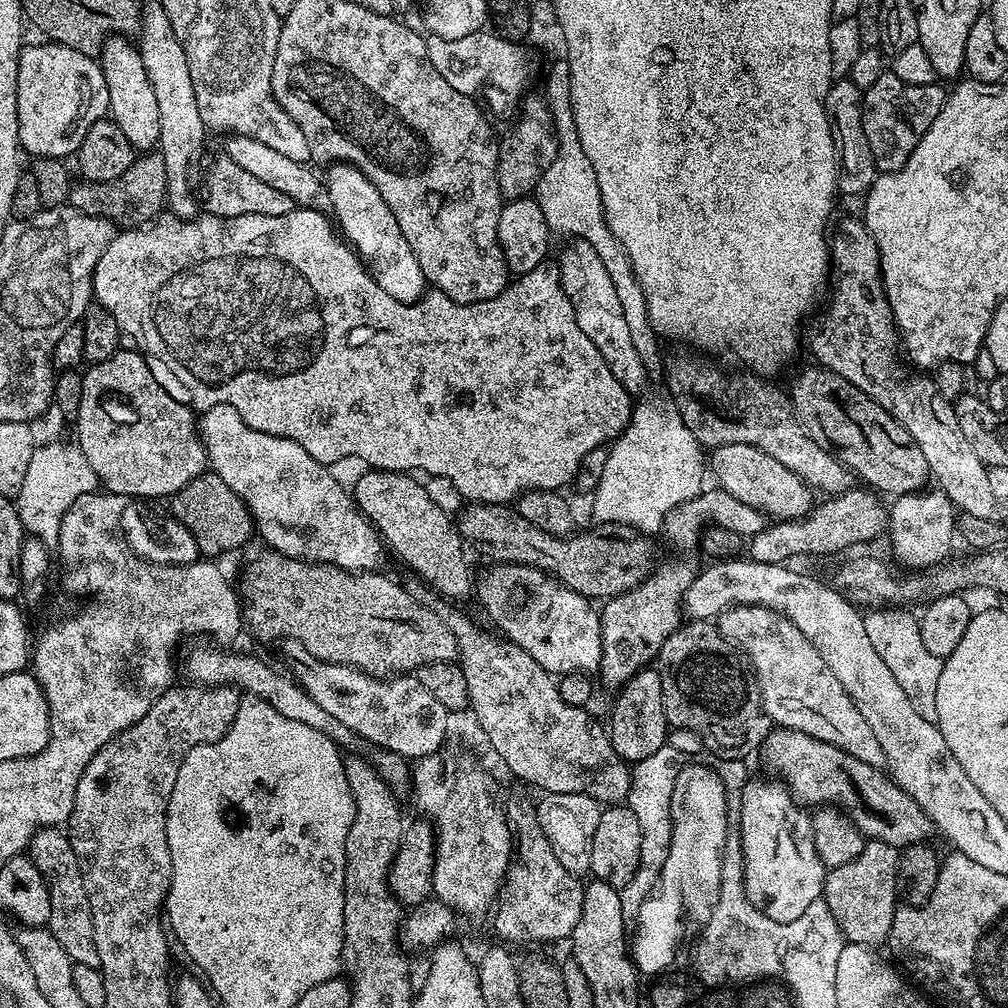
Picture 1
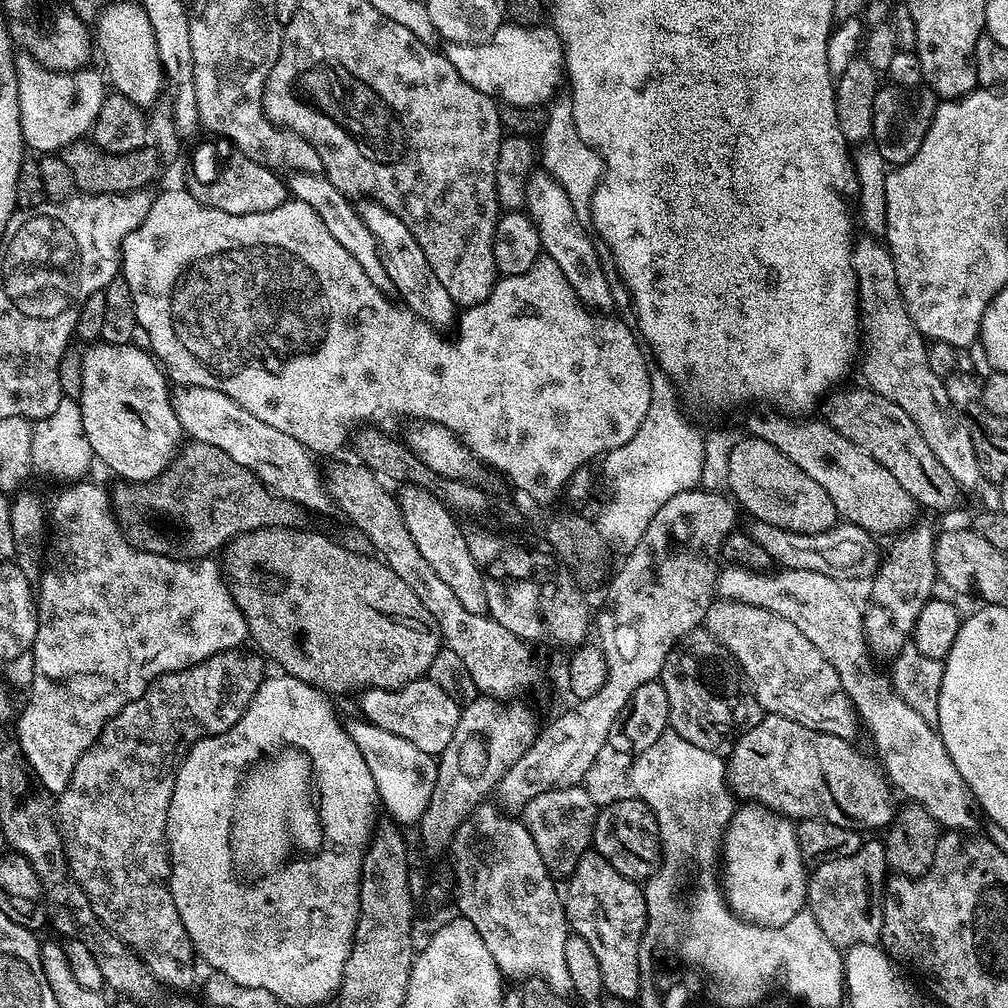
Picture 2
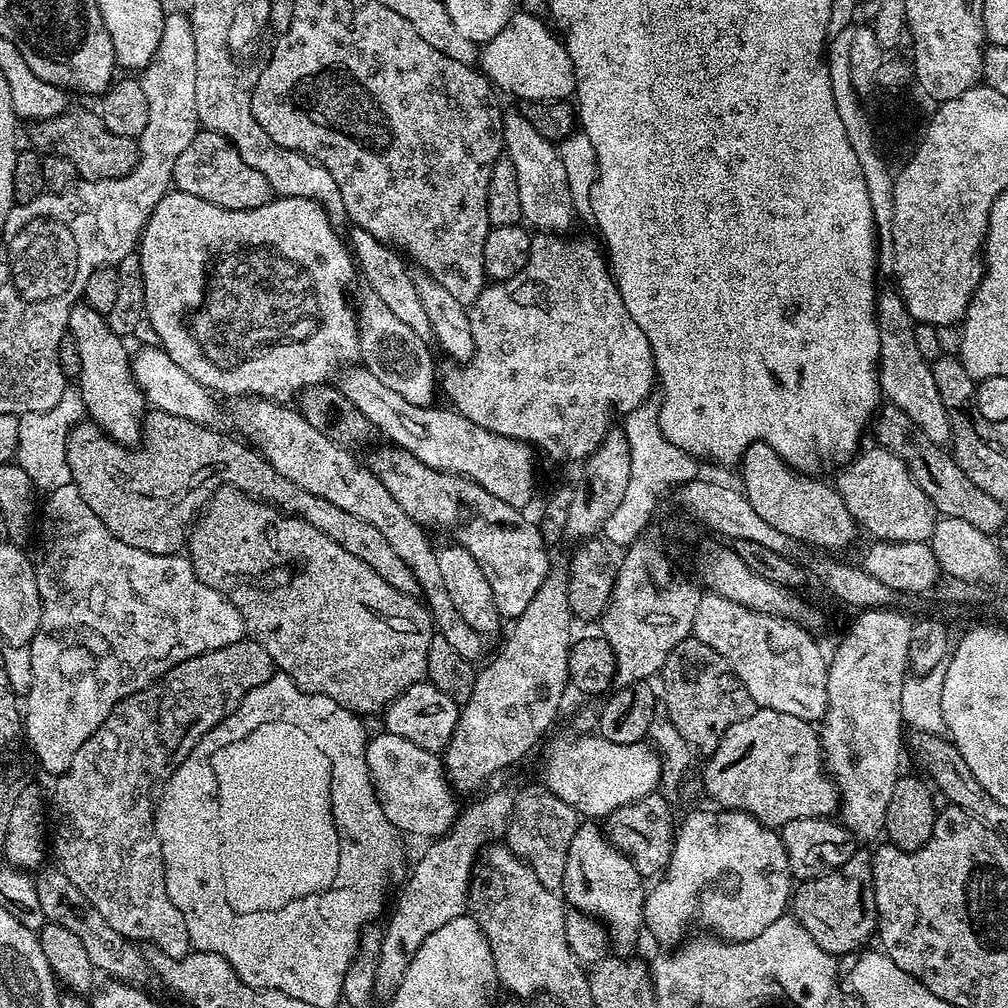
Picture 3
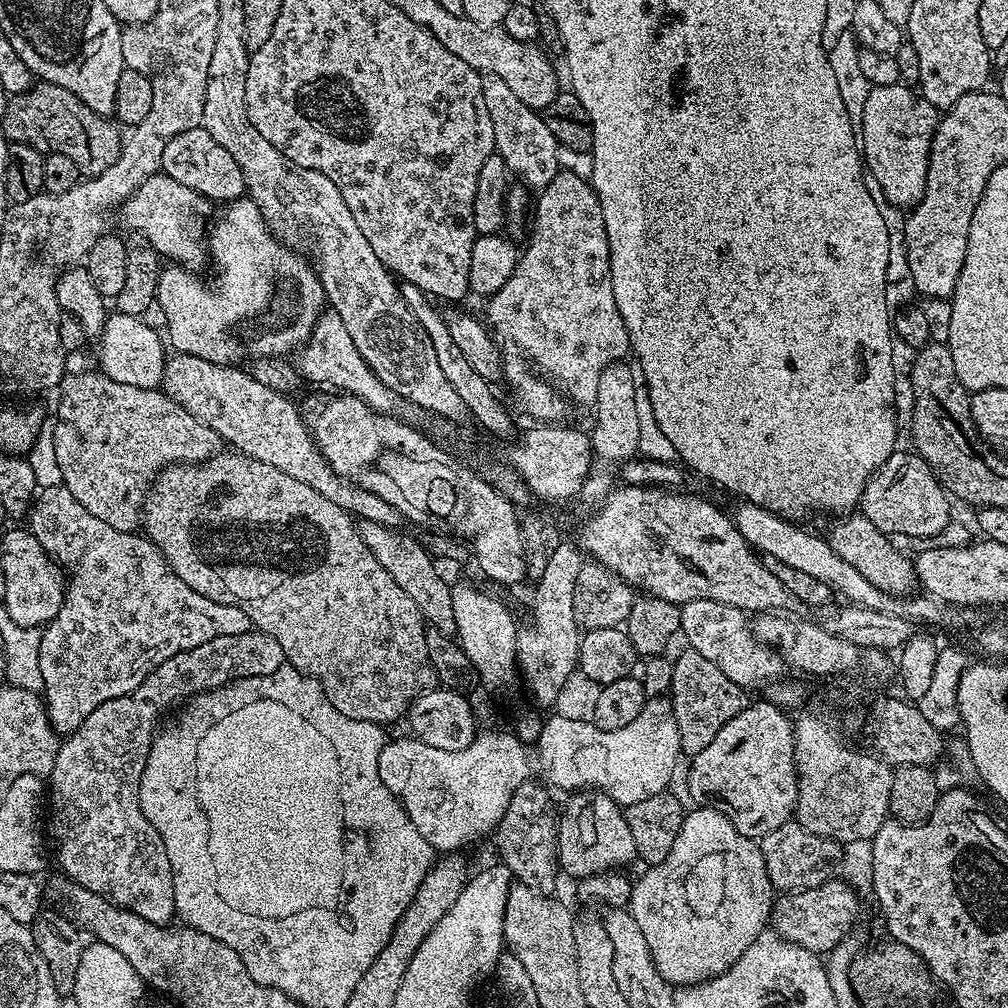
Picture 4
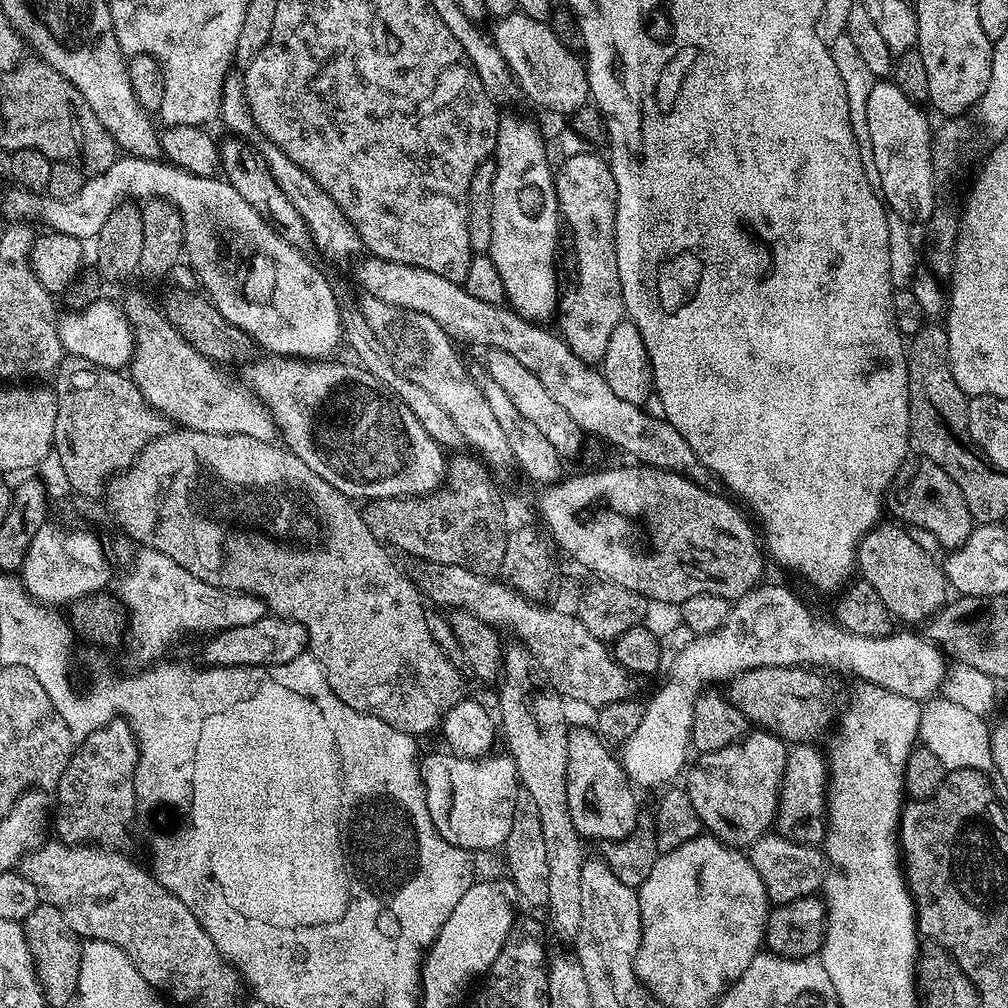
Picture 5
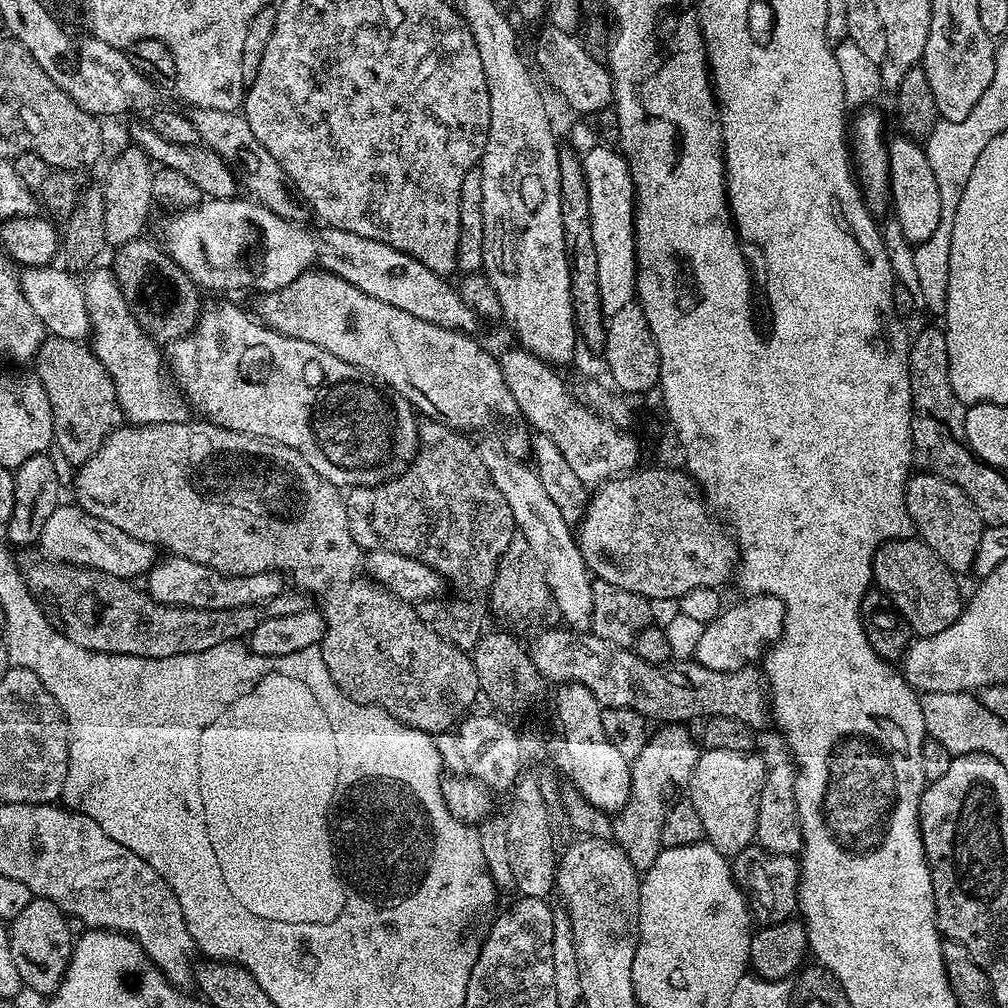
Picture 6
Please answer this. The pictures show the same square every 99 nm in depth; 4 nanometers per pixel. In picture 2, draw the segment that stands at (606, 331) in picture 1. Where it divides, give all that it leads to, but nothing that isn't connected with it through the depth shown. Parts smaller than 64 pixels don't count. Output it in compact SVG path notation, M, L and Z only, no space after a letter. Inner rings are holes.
M533 171L528 177L526 186L526 212L531 216L534 226L538 230L540 247L554 262L558 262L558 270L566 274L570 286L580 296L580 299L592 304L608 304L608 283L604 273L605 265L600 264L600 256L596 253L597 245L586 227L585 221L574 214L574 206L562 190L562 186L548 171Z

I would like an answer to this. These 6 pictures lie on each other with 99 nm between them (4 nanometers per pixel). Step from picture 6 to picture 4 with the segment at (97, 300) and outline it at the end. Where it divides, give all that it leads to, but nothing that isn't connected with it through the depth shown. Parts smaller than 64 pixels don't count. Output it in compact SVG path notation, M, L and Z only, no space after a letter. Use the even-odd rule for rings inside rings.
M187 354L173 357L164 365L163 391L174 402L190 410L198 422L210 426L225 445L258 462L266 462L266 466L274 466L274 470L290 474L290 478L298 478L298 482L306 482L306 486L318 490L318 494L330 498L334 506L342 506L342 510L351 512L353 517L389 526L401 523L400 513L390 506L390 502L382 502L378 494L348 483L333 470L316 449L301 409L297 405L295 408L285 393L262 386L262 382L252 377L251 371L240 366L206 362L206 358Z

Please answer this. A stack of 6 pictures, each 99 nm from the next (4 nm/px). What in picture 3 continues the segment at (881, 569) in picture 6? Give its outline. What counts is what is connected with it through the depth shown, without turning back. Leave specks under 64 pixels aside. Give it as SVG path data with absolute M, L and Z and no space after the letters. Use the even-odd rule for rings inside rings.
M761 440L754 442L745 450L738 461L739 468L740 476L744 479L744 484L742 483L744 497L748 499L750 506L754 506L754 510L763 520L774 526L774 530L782 530L782 534L786 534L794 542L800 543L801 540L804 544L824 548L820 550L848 548L855 542L856 532L858 533L856 519L850 514L850 510L846 510L846 502L842 502L842 498L829 481L827 484L824 480L815 480L815 475L791 468L769 444Z

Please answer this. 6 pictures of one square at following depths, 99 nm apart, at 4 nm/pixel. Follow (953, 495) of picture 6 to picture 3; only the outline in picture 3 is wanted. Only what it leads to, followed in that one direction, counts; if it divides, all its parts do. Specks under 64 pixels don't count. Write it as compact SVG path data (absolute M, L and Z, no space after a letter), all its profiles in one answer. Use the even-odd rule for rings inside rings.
M879 446L863 452L851 457L834 479L836 493L846 502L846 510L850 510L857 525L863 531L865 528L876 542L931 541L938 519L936 507L908 472L902 458Z

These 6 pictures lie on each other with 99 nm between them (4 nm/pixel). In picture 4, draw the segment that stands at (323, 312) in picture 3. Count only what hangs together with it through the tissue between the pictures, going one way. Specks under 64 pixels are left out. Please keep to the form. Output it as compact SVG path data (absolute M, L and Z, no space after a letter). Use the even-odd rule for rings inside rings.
M250 198L231 201L225 208L228 209L224 217L211 225L206 237L207 255L211 267L216 267L212 285L203 284L195 271L179 266L165 267L160 273L155 303L168 323L167 343L171 347L173 344L177 353L229 366L243 365L243 360L249 358L287 357L307 344L320 313L325 311L326 297L320 276L307 255L299 256L295 247L277 237Z

